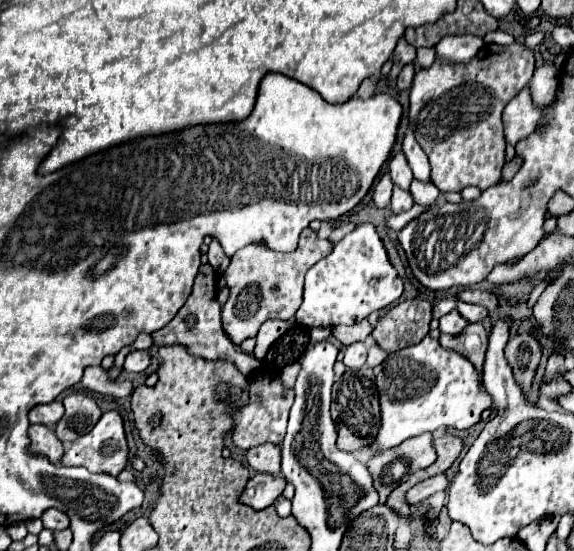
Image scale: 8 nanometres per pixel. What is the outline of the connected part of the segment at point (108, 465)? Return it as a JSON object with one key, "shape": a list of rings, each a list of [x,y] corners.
{"shape":[[[114,410],[102,414],[98,424],[88,434],[84,434],[72,442],[72,446],[64,452],[60,464],[62,466],[84,466],[90,472],[104,472],[110,476],[116,476],[118,472],[122,472],[124,466],[128,464],[128,446],[126,446],[124,424],[122,424],[120,414]]]}

